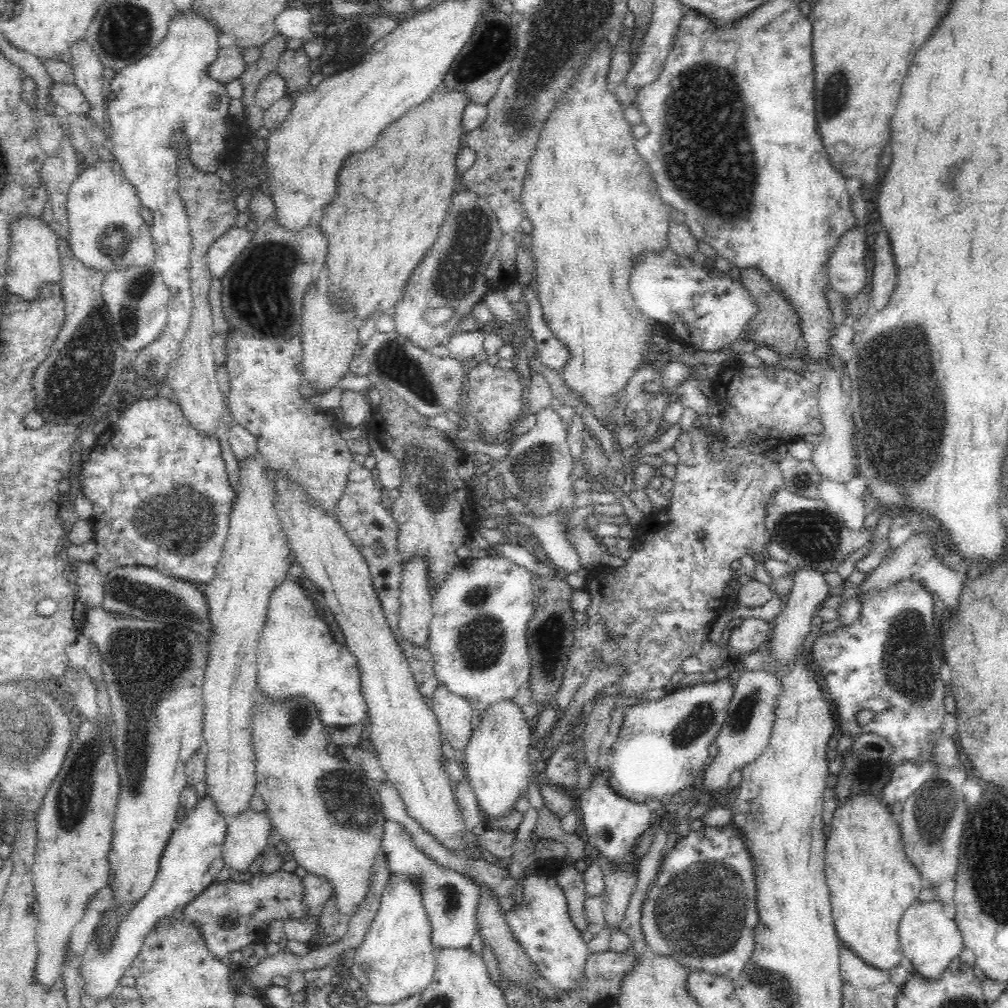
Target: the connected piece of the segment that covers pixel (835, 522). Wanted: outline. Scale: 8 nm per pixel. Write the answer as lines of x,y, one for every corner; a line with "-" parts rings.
777,489
766,504
765,526
771,540
790,556
797,570
818,569
821,573
836,570
845,560
870,542
868,530
848,529
834,514
833,508
816,498
796,496
785,489

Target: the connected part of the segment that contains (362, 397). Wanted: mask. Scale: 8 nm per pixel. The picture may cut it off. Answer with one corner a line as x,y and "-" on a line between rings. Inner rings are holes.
345,390
341,395
341,402
337,409
339,420
348,428
363,428
364,422
372,412
372,405
366,393

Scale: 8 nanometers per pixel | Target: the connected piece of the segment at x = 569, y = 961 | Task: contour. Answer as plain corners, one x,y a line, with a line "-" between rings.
543,872
527,876
523,882
523,900
527,905
512,906
505,919
542,977
560,992
572,992
584,979
590,951
568,915
566,895
557,881

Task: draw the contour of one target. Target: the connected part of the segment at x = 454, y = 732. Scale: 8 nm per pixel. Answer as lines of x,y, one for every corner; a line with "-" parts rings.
439,683
431,697
430,705
440,722
444,742
449,743
458,754
462,754
473,734
471,723
473,712
470,703
452,694
442,683

